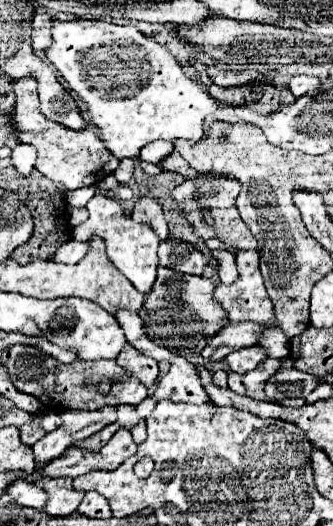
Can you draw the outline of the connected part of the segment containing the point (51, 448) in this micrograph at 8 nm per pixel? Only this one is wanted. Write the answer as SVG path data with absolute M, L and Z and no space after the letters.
M103 406L99 410L65 410L61 412L63 424L45 434L37 444L33 444L35 462L49 462L61 456L73 442L85 440L99 432L107 424L117 420L117 406Z

